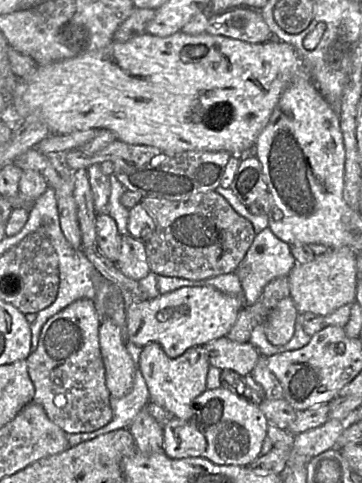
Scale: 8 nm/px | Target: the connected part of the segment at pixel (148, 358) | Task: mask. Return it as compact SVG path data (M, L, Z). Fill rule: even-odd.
M158 343L142 347L139 367L148 387L150 401L154 402L174 417L189 420L192 417L192 402L206 389L206 379L210 367L203 346L189 348L181 356L171 359Z

